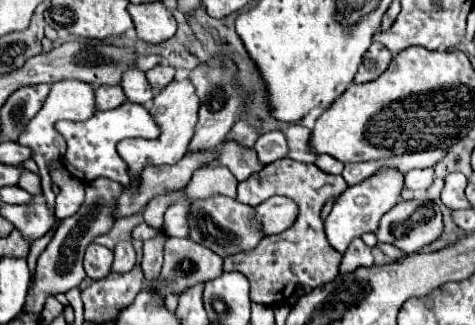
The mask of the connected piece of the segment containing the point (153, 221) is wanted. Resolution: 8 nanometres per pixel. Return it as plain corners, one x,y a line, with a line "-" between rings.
176,190
176,192
170,192
170,194
158,194
158,198
152,198
146,208
144,208
144,220
150,224
150,226
156,226
160,228
162,226
162,216
166,212
166,206
170,206
170,202
178,202
186,198
182,194
182,190

